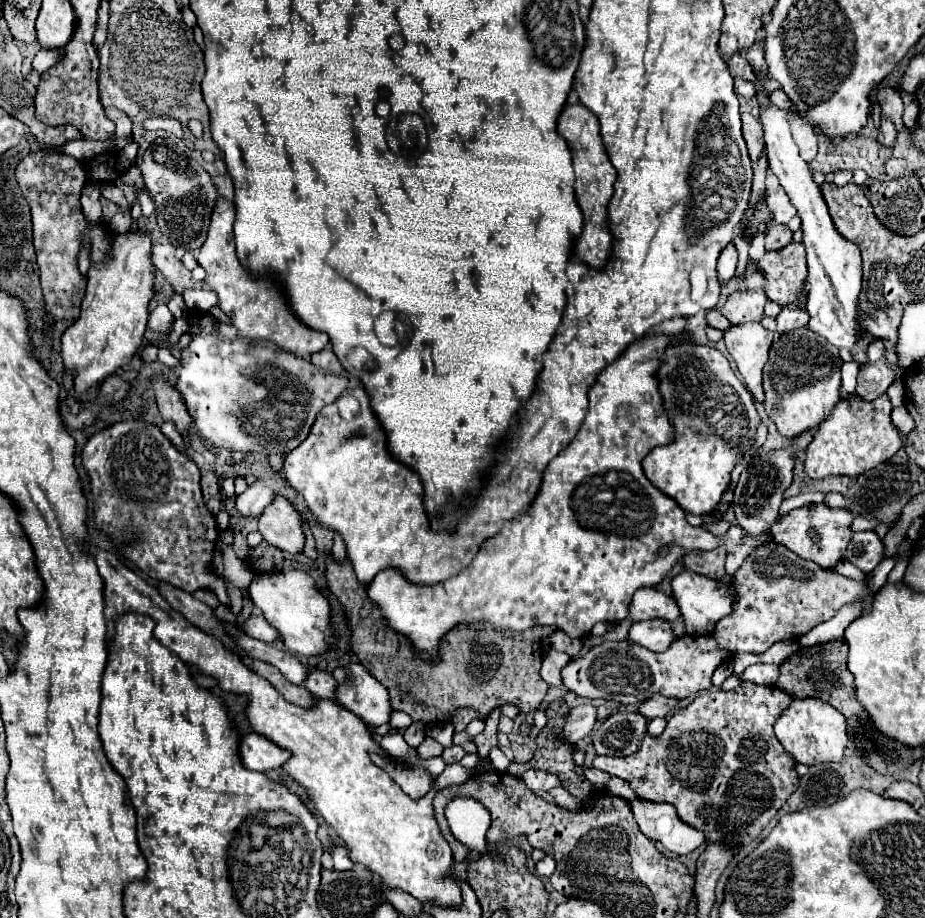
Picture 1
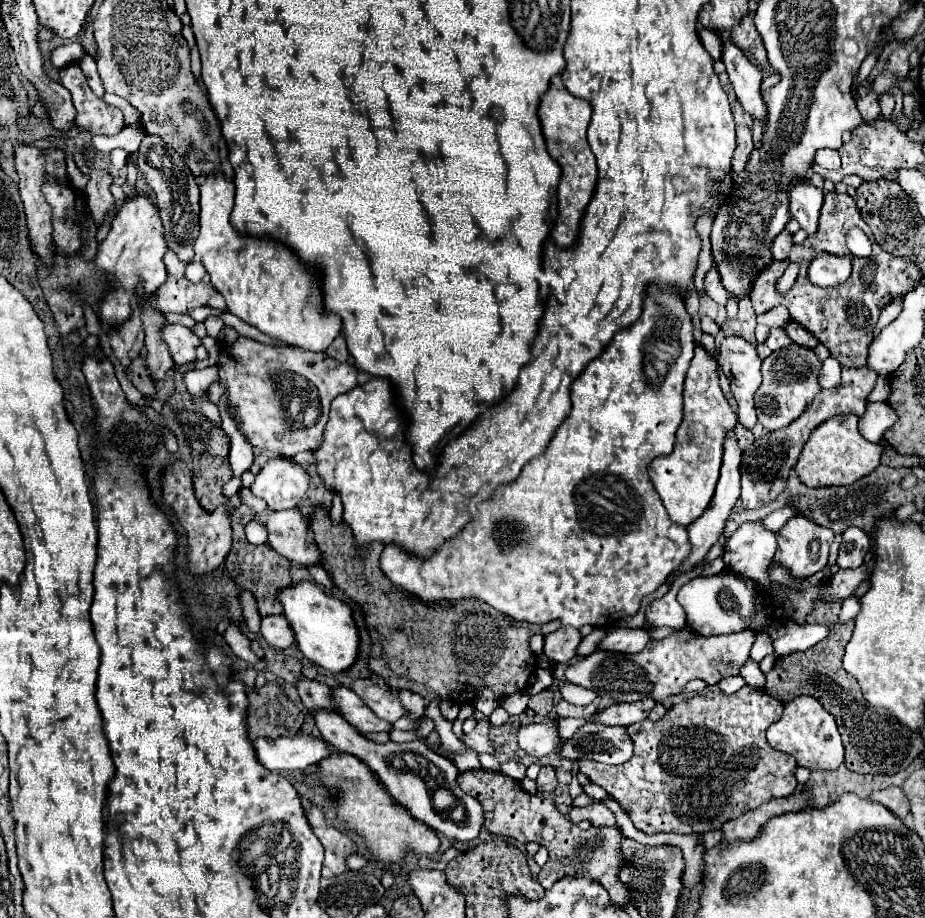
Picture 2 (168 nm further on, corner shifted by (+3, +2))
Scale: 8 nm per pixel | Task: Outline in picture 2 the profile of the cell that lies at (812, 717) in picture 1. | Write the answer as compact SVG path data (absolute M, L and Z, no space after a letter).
M798 696L788 702L782 718L768 728L766 740L772 748L794 756L798 766L808 770L836 770L844 762L844 746L836 728L836 720L812 696Z

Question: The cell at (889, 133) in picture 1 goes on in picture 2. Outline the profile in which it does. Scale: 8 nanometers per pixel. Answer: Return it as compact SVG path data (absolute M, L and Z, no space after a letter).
M868 92L864 98L856 100L856 108L862 114L862 118L866 118L866 122L874 122L876 116L880 114L880 106L878 106L878 94L876 92Z

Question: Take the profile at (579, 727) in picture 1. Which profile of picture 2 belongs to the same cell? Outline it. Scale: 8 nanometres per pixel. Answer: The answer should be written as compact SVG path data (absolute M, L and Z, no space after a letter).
M554 722L530 724L518 730L518 746L530 756L544 758L554 748L558 748L558 744L560 744L560 738L558 738Z

